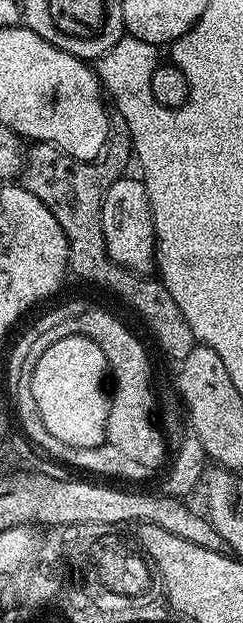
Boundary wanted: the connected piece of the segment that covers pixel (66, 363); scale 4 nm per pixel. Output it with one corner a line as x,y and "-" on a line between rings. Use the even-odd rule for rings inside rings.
72,336
46,346
32,375
33,396
46,430
67,446
96,448
105,443
110,399
105,380
108,375
108,359
90,338

